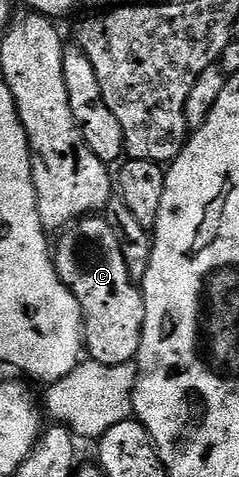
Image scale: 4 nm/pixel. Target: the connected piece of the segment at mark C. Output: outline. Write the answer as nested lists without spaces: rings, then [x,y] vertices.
[[[94,214],[69,225],[60,233],[61,241],[56,241],[51,255],[59,278],[69,288],[69,293],[77,299],[81,308],[83,325],[83,348],[89,351],[88,359],[95,363],[115,367],[128,364],[136,357],[137,347],[141,345],[141,317],[145,315],[145,306],[141,298],[141,289],[135,278],[123,262],[123,250],[119,250],[119,238],[115,238],[111,226],[107,226],[104,215]]]

